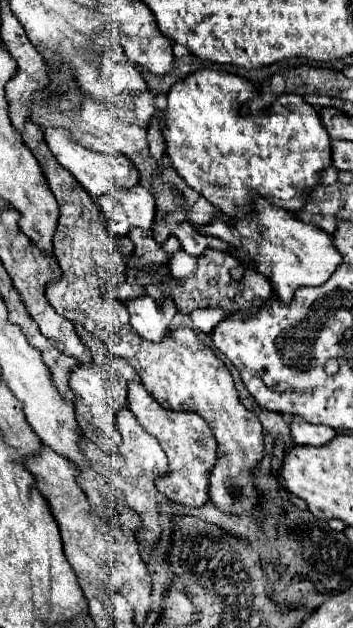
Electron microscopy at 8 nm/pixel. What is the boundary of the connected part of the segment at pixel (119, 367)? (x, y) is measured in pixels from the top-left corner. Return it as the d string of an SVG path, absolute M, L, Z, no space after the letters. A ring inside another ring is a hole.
M75 327L75 329L81 341L91 349L91 357L93 357L93 365L79 365L69 379L69 385L77 397L75 403L77 421L95 445L99 445L105 453L117 453L117 447L121 443L121 435L117 429L117 413L121 409L127 409L128 379L139 381L139 376L126 360L109 355L105 345L101 341L91 339L91 335L83 327ZM93 427L97 427L97 431L93 431Z

